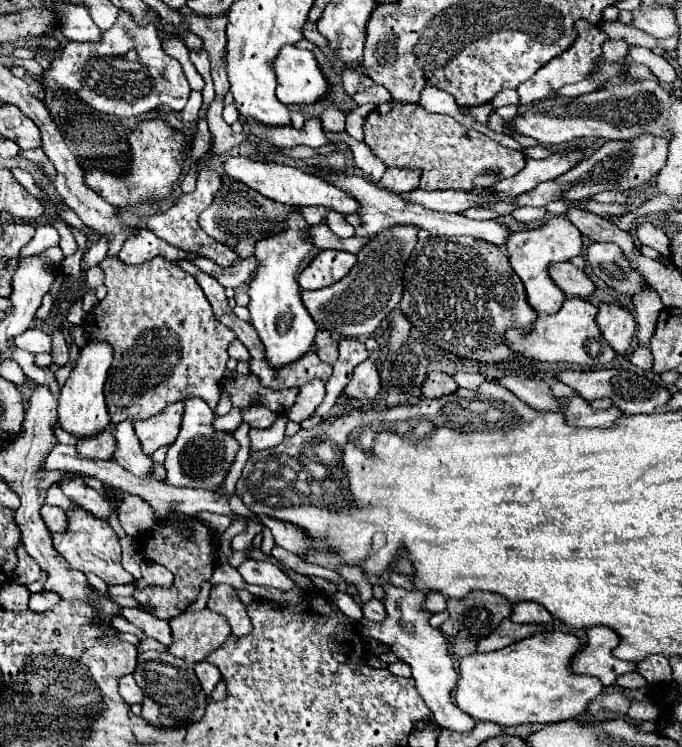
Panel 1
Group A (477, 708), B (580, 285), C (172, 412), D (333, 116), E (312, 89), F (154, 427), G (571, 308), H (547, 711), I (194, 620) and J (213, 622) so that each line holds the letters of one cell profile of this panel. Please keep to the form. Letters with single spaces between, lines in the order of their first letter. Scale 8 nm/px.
A H
B
C F
D
E
G
I J

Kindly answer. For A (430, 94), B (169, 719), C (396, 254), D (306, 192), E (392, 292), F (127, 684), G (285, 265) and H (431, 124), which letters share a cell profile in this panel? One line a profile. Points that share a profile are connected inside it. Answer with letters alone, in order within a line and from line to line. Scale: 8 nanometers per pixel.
A
B
C E
D
F
G
H

